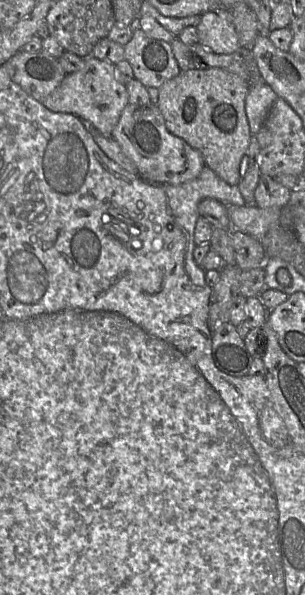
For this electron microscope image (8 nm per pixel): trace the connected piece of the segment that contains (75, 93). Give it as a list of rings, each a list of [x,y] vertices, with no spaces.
[[[92,55],[84,58],[82,67],[67,74],[60,85],[41,102],[53,112],[71,113],[91,124],[102,135],[112,137],[112,131],[128,104],[126,86],[119,80],[115,64]]]

